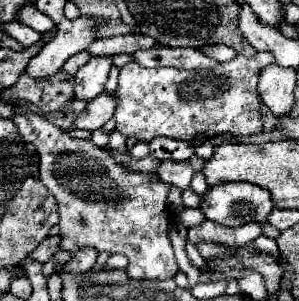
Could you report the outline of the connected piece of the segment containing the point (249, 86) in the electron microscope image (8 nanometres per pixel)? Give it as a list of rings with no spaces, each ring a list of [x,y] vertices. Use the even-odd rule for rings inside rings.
[[[255,53],[253,57],[237,55],[229,63],[221,63],[211,71],[177,71],[175,67],[141,67],[139,63],[127,63],[119,73],[115,123],[117,131],[137,141],[151,141],[165,135],[173,139],[193,141],[207,139],[215,133],[251,135],[263,131],[259,117],[259,93],[257,73],[261,65],[273,63],[271,53]]]

